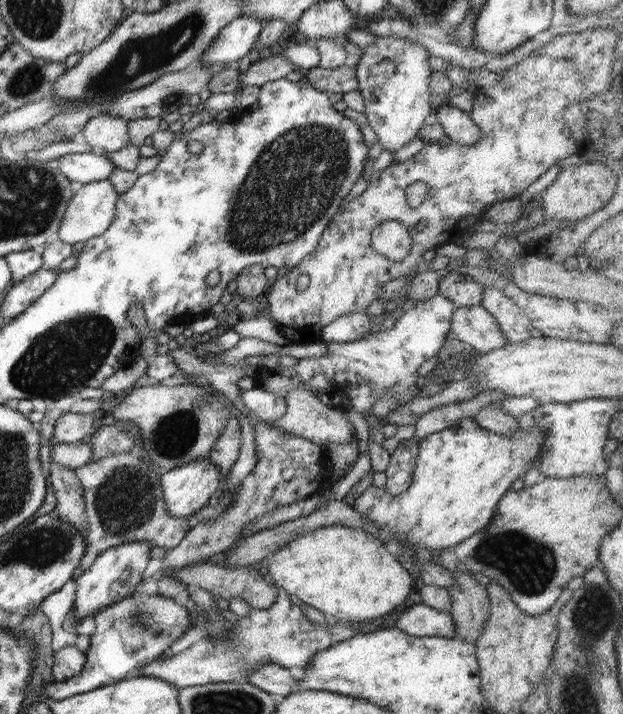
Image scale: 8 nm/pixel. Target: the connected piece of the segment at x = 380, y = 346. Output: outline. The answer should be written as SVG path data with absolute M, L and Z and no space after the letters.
M436 293L428 300L405 308L391 329L370 332L354 342L326 343L329 350L326 354L300 359L290 367L277 365L273 369L257 364L257 372L252 376L255 386L280 397L285 397L289 390L308 389L322 404L343 410L350 404L354 412L364 417L373 414L377 396L395 392L395 408L398 408L418 396L420 365L443 349L451 336L451 320L456 309L451 300Z

